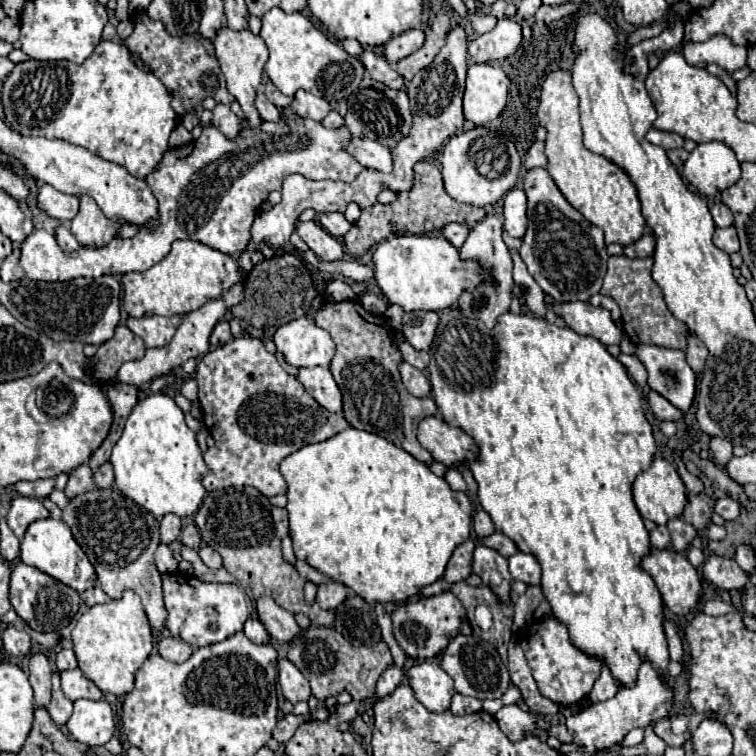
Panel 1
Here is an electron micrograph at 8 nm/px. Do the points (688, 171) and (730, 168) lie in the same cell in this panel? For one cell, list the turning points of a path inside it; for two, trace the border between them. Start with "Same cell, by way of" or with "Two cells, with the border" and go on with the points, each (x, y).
Same cell, by way of (711, 167)

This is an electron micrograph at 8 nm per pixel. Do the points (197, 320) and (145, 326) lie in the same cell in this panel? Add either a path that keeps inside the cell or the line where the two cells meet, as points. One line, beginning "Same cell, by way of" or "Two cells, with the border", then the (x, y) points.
Two cells, with the border (147, 348), (158, 348), (168, 345), (174, 338), (178, 327), (182, 324), (183, 316)

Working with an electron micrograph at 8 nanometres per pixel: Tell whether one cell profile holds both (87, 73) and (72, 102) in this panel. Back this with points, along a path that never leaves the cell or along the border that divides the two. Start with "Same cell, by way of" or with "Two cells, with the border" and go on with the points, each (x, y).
Same cell, by way of (86, 89)

